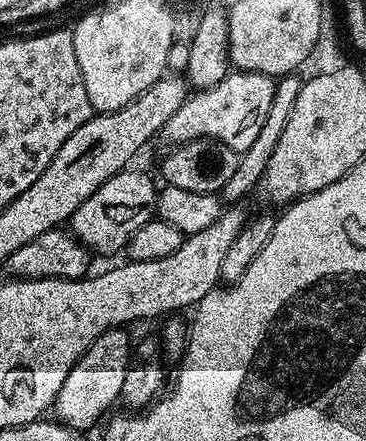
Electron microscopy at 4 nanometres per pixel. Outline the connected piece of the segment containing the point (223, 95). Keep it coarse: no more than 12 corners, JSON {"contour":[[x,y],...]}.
{"contour":[[231,71],[164,122],[166,146],[219,140],[241,154],[275,81]]}

